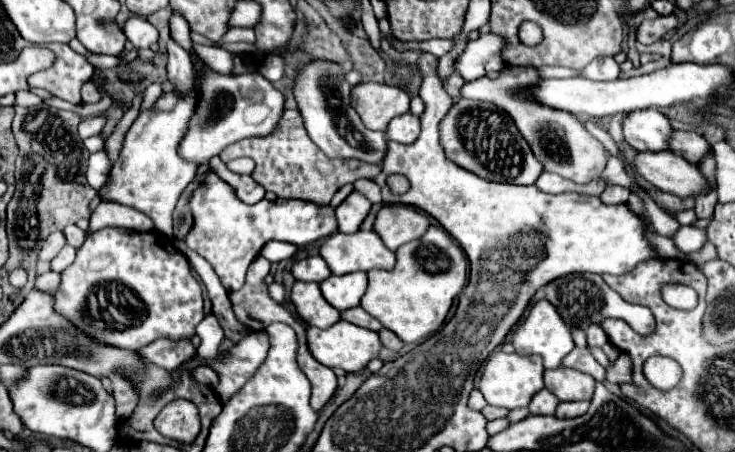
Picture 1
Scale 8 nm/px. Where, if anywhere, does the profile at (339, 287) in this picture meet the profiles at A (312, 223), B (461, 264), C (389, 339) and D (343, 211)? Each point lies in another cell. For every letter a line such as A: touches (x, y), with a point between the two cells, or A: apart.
A: apart
B: touches (365, 289)
C: apart
D: apart

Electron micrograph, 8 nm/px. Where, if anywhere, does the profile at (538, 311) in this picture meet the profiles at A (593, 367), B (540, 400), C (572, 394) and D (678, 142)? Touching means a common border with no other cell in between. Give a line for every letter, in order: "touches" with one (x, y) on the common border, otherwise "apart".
A: touches (567, 354)
B: apart
C: touches (553, 368)
D: apart

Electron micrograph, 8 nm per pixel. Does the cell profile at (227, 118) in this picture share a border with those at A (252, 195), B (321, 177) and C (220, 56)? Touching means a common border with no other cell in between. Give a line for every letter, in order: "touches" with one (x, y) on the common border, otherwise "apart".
A: touches (211, 158)
B: touches (255, 137)
C: touches (215, 70)

